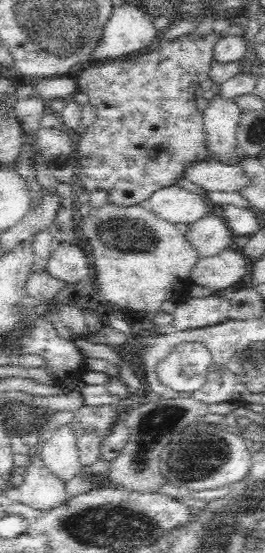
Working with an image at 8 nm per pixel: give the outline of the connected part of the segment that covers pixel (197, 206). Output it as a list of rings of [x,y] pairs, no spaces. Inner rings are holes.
[[[179,185],[163,186],[148,198],[146,208],[167,221],[190,225],[213,211],[206,196]]]

